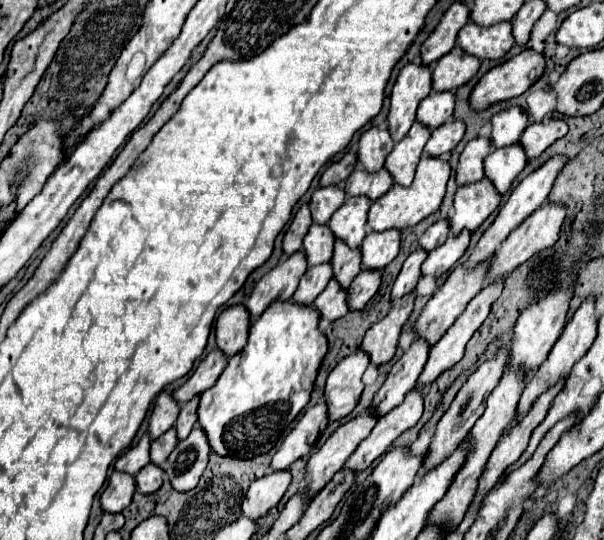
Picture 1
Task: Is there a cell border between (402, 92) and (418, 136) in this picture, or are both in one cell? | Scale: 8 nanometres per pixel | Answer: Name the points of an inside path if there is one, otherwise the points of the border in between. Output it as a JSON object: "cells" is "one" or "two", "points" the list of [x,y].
{"cells":"two","points":[[395,143],[400,142],[400,140],[402,140],[402,138],[406,136],[406,134],[410,131],[412,124],[414,124],[415,121]]}

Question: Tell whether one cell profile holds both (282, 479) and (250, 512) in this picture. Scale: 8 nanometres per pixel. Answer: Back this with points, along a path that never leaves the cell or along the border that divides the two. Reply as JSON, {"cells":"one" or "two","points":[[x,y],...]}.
{"cells":"one","points":[[266,493]]}

